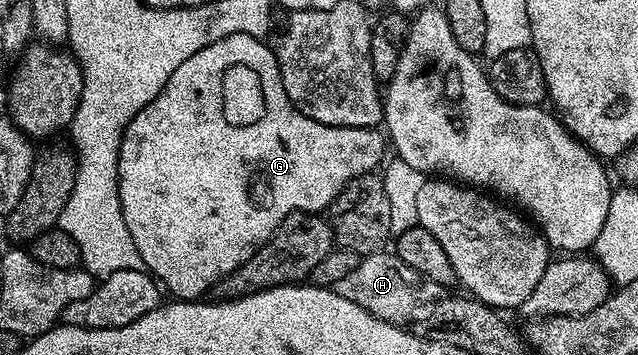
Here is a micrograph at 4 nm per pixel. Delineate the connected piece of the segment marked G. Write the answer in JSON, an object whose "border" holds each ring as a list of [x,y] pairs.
{"border":[[[231,34],[219,42],[211,42],[199,54],[191,54],[175,74],[167,82],[167,86],[153,99],[127,126],[121,139],[119,150],[119,170],[117,185],[119,186],[119,202],[123,210],[123,222],[127,222],[127,230],[131,230],[131,238],[135,238],[135,246],[143,258],[145,268],[166,289],[174,292],[181,302],[193,302],[205,291],[212,289],[225,276],[229,276],[243,262],[247,262],[271,239],[284,220],[292,212],[324,213],[333,199],[353,181],[353,168],[363,168],[361,152],[361,136],[353,136],[353,128],[343,126],[327,126],[323,122],[315,122],[307,114],[303,114],[287,98],[287,90],[283,86],[281,67],[277,65],[277,53],[272,47],[265,45],[264,39],[247,34]]]}

